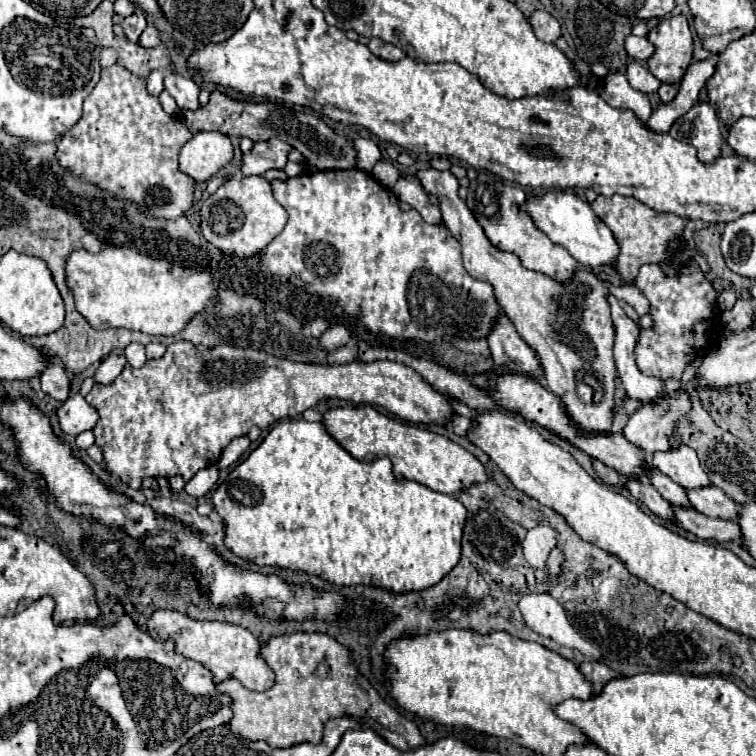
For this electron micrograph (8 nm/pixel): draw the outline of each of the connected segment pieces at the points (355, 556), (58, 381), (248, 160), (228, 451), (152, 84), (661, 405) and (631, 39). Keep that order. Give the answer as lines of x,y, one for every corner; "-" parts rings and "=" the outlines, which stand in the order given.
286,420
278,422
268,436
262,440
262,444
252,450
252,454
240,462
228,478
216,488
212,494
212,502
216,512
224,518
224,546
232,550
238,558
252,562
256,566
274,566
274,568
284,568
284,570
298,570
304,574
312,574
318,578
324,578
326,582
342,588
342,586
374,586
382,590
390,590
394,594
404,594
412,590
424,590
434,584
438,584
460,560
460,538
462,538
462,528
466,520
466,508
462,502
458,502
454,496
440,494
430,490
424,484
412,482
412,480
398,480
392,474
392,462
388,458
376,458
374,462
358,462
352,458
338,442
334,442
324,426
320,422
306,422
306,420
=
50,358
46,368
40,372
40,386
48,396
56,398
58,402
64,402
70,396
68,372
58,358
=
270,138
268,142
258,142
254,144
250,154
244,154
242,174
252,176
252,174
264,174
270,168
284,168
290,150
292,146
278,138
=
248,436
234,438
234,440
232,440
224,450
222,450
222,456
220,456
220,460
218,460
216,468
218,468
218,470
224,470
224,468
228,468
230,464
234,464
234,462
242,456
242,452
246,452
246,450
248,450
248,446
250,446
=
152,70
152,72
148,74
148,92
158,96
158,94
164,90
162,80
164,80
164,72
160,72
160,70
=
680,390
678,396
662,396
648,404
642,404
624,426
624,436
646,454
670,450
670,434
676,422
692,408
688,390
=
630,34
626,38
626,52
636,62
644,62
654,54
654,44
648,38
640,38
640,36
632,36

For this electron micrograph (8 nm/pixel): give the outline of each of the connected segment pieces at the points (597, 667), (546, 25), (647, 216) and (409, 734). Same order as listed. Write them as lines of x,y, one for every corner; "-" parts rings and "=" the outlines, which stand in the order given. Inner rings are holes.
582,662
580,664
580,672
592,684
592,692
594,694
600,694
600,690
604,688
604,682
620,676
616,670
608,668
606,664
600,664
600,662
=
536,10
530,18
530,24
534,28
534,34
544,42
556,42
562,34
558,20
544,10
=
618,194
598,196
590,206
596,208
596,216
610,226
616,240
620,242
618,274
622,276
624,284
634,284
634,278
644,262
664,262
670,256
670,242
674,238
684,238
684,228
690,222
688,218
656,212
636,198
=
282,634
272,636
258,652
268,668
276,674
272,688
264,692
248,690
236,679
229,678
216,684
220,694
232,700
232,718
228,730
244,740
264,740
272,748
290,748
302,742
318,744
322,740
322,726
330,718
352,716
362,726
380,734
398,750
412,750
424,746
414,722
400,716
390,704
386,704
370,682
358,674
350,660
350,652
326,634

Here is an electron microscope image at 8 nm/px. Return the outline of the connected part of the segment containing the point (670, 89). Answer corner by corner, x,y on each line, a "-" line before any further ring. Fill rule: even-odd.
662,84
662,86
658,88
658,96
660,96
660,102
662,102
662,104
672,102
676,94
678,94
678,84

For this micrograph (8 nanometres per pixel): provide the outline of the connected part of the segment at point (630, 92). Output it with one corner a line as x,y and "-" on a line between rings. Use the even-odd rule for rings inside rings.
610,72
606,78
602,78
598,84
598,92
612,108
632,110
642,122
646,122
652,114
648,96
634,90
622,72

